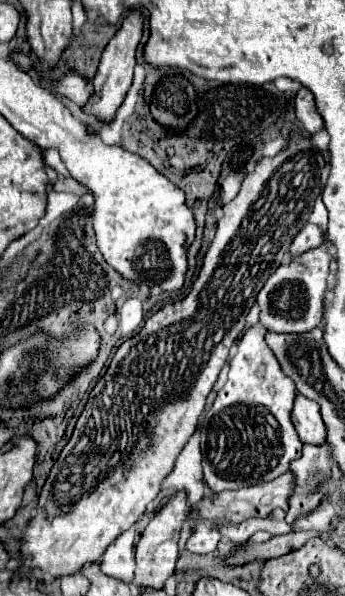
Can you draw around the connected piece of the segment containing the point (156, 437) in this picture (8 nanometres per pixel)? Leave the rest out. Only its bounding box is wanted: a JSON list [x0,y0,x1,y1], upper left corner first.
[21,134,325,580]

